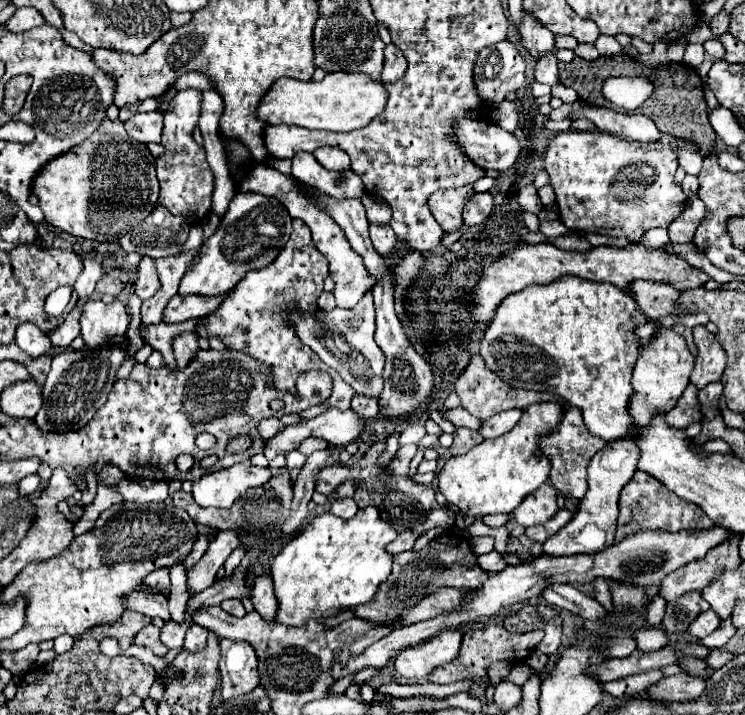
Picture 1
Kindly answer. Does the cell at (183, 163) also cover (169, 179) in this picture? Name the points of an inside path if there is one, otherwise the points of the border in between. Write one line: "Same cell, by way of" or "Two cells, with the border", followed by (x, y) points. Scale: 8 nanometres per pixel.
Same cell, by way of (178, 172)

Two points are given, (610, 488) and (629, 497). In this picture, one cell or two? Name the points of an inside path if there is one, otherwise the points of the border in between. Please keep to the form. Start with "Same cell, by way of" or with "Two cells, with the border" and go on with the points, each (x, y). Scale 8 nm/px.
Two cells, with the border (615, 543), (617, 521), (619, 518), (618, 504), (620, 492), (632, 480), (637, 470)

